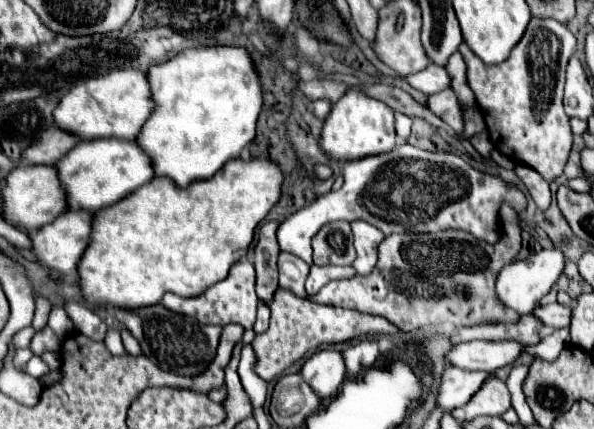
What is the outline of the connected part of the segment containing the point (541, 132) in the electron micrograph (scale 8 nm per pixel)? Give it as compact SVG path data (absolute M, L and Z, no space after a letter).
M537 17L529 21L519 45L503 65L483 65L467 45L459 45L467 65L467 81L483 113L491 143L509 159L539 171L545 181L563 173L573 145L569 117L561 103L565 67L573 51L575 35L563 23Z

